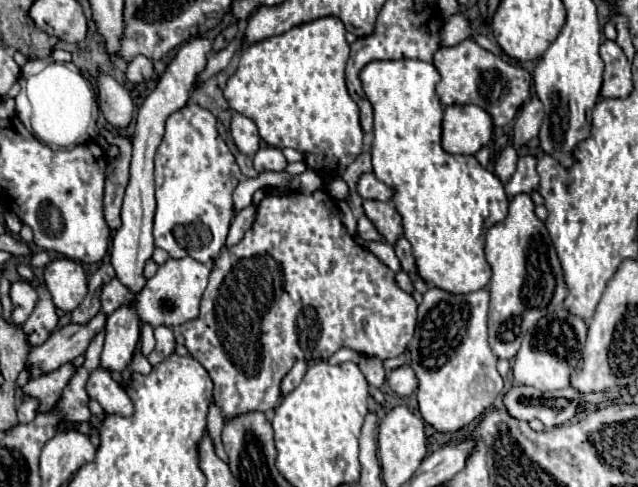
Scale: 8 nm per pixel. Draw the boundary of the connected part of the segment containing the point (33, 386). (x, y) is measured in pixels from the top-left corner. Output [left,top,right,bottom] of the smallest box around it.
[24,363,74,409]

